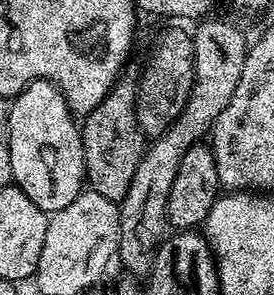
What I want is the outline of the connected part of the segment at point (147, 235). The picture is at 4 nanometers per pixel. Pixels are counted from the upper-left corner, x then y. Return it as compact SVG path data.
M211 16L197 22L198 30L193 30L194 43L194 82L192 91L186 100L186 106L182 113L166 130L147 144L146 153L140 159L140 167L136 167L136 175L132 179L132 187L128 187L128 195L120 203L119 208L119 245L116 254L117 260L122 260L122 265L127 269L126 273L134 279L149 278L154 260L158 254L164 238L168 233L166 223L166 208L168 207L168 195L172 191L172 183L176 183L176 171L180 171L180 159L184 159L186 152L203 140L202 136L213 130L216 119L220 119L220 111L228 107L232 94L240 84L240 75L244 72L244 59L248 48L248 40L230 21L222 17Z

